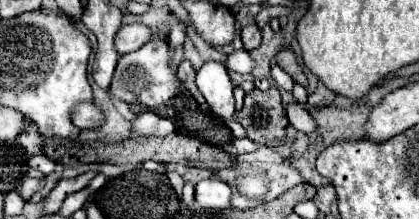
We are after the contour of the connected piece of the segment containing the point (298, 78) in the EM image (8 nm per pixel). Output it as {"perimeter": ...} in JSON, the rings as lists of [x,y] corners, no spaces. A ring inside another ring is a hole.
{"perimeter":[[[282,49],[278,55],[276,55],[276,59],[278,59],[278,65],[296,81],[296,83],[300,83],[300,85],[308,85],[308,79],[306,79],[306,75],[304,75],[304,71],[302,71],[302,65],[298,63],[298,59],[294,57],[294,53],[290,51],[290,49]]]}

